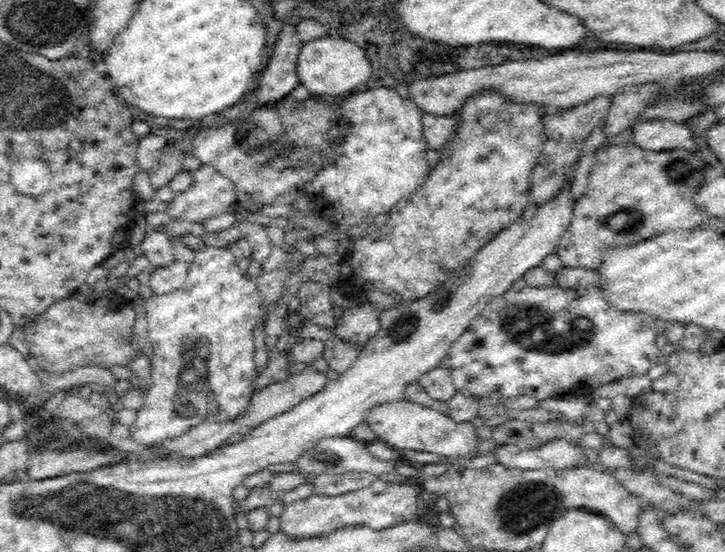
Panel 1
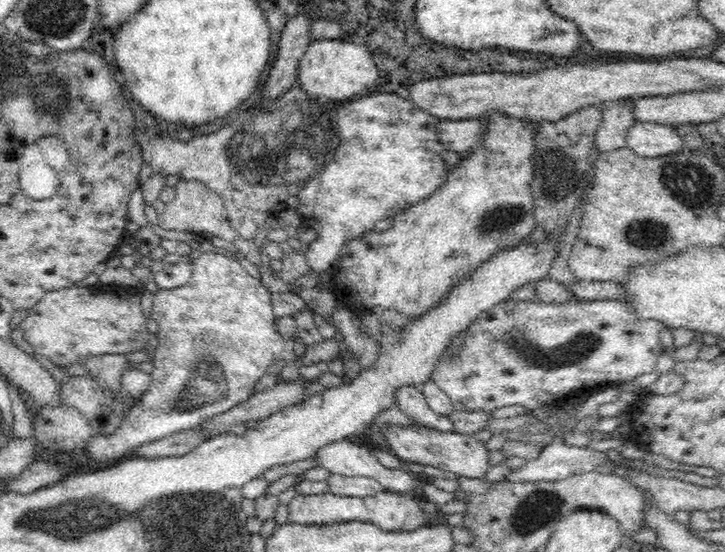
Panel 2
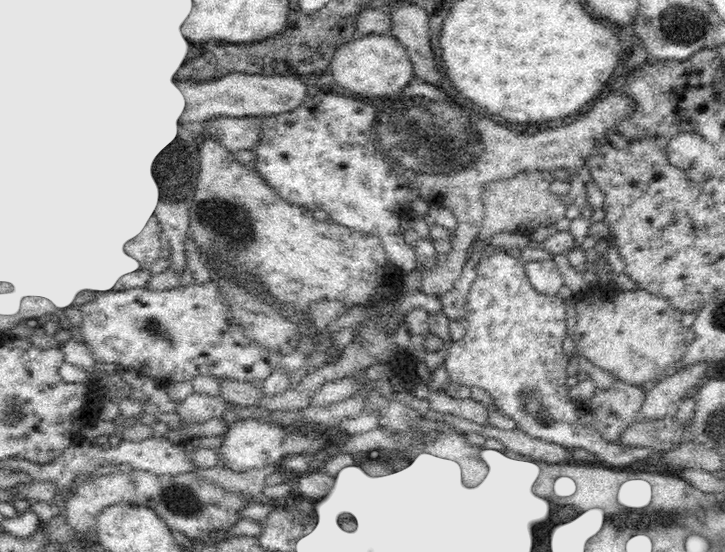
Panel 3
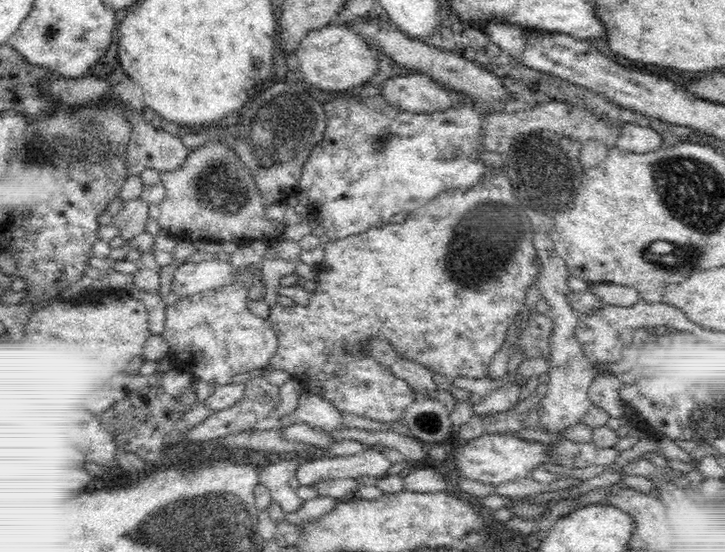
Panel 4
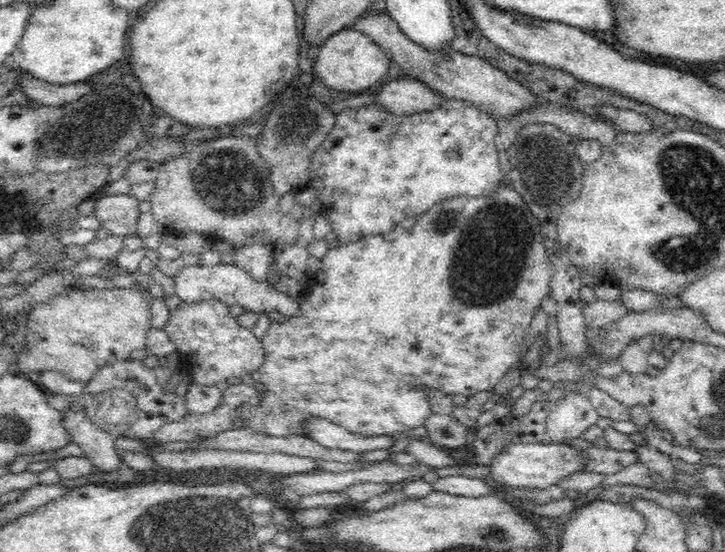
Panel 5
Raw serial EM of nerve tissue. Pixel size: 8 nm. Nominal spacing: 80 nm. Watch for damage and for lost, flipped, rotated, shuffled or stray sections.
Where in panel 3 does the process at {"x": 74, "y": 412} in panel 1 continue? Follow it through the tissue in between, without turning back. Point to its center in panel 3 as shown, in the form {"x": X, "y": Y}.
{"x": 610, "y": 411}

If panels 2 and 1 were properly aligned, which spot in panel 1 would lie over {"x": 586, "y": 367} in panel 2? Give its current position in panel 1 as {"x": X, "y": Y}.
{"x": 589, "y": 357}

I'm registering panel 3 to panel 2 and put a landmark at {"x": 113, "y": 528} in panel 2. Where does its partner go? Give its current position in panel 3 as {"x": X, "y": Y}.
{"x": 615, "y": 527}

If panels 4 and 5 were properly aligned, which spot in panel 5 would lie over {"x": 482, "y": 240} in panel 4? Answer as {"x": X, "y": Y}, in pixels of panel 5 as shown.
{"x": 489, "y": 242}

